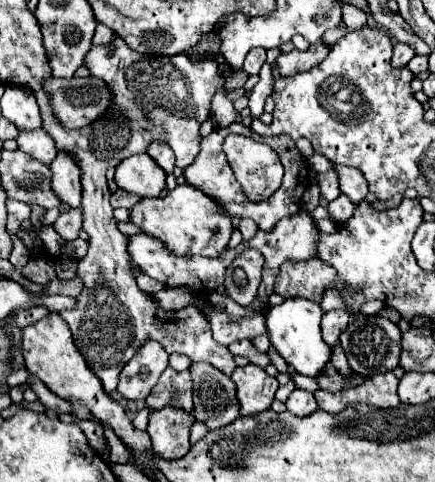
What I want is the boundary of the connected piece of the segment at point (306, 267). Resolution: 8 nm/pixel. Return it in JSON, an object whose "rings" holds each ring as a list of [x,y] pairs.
{"rings":[[[312,258],[312,262],[286,262],[276,280],[276,294],[320,302],[324,286],[328,286],[326,282],[332,282],[332,278],[336,278],[336,270],[326,262],[320,262],[320,258]]]}

